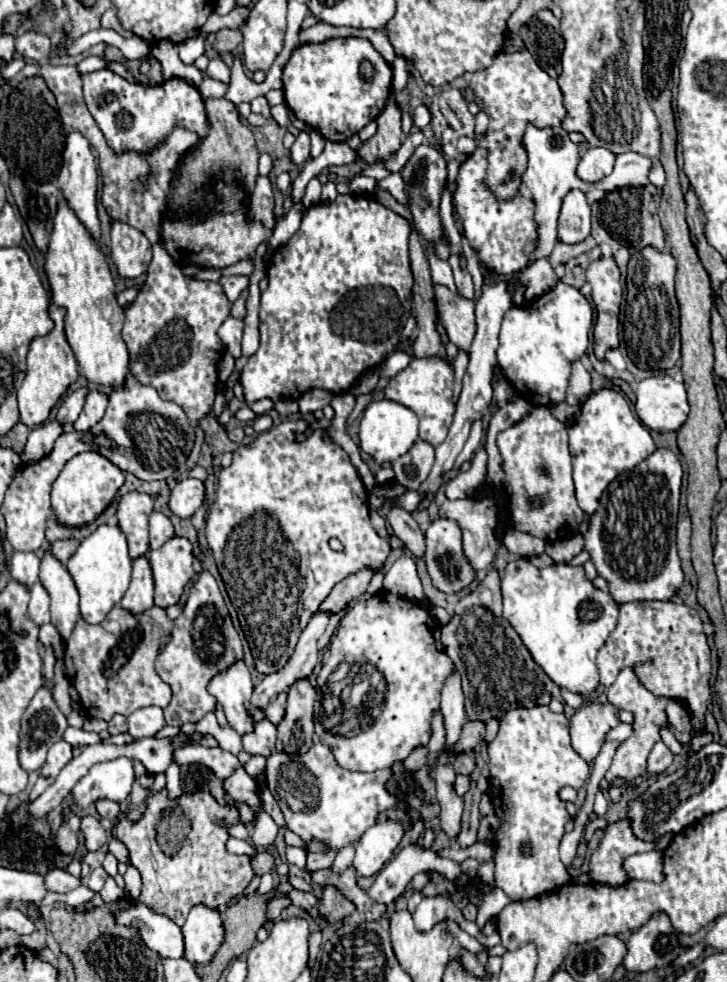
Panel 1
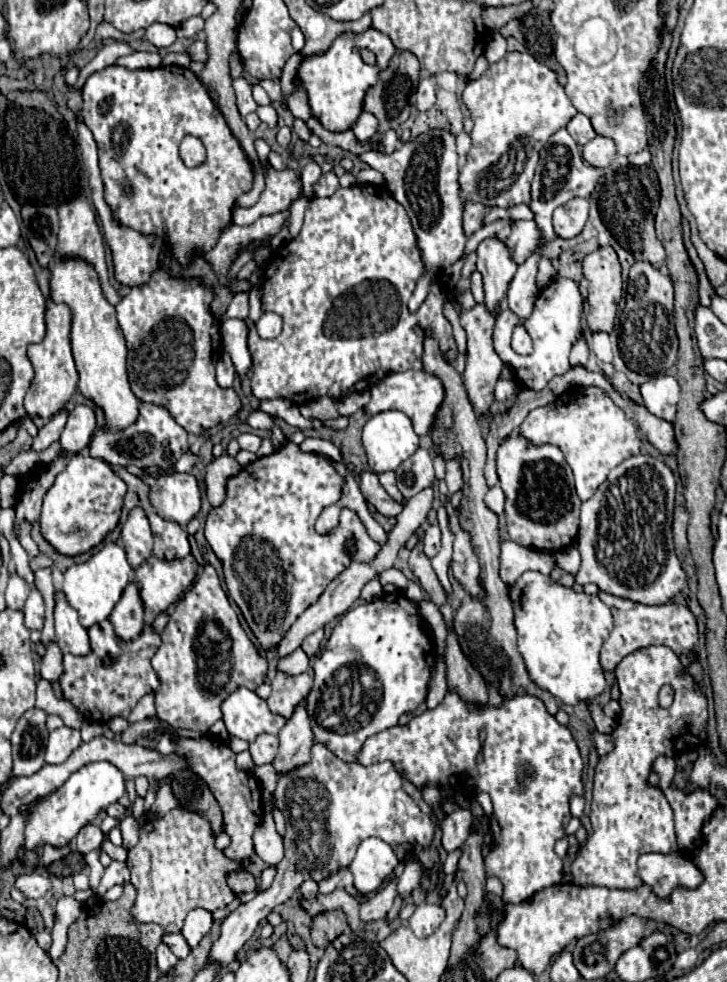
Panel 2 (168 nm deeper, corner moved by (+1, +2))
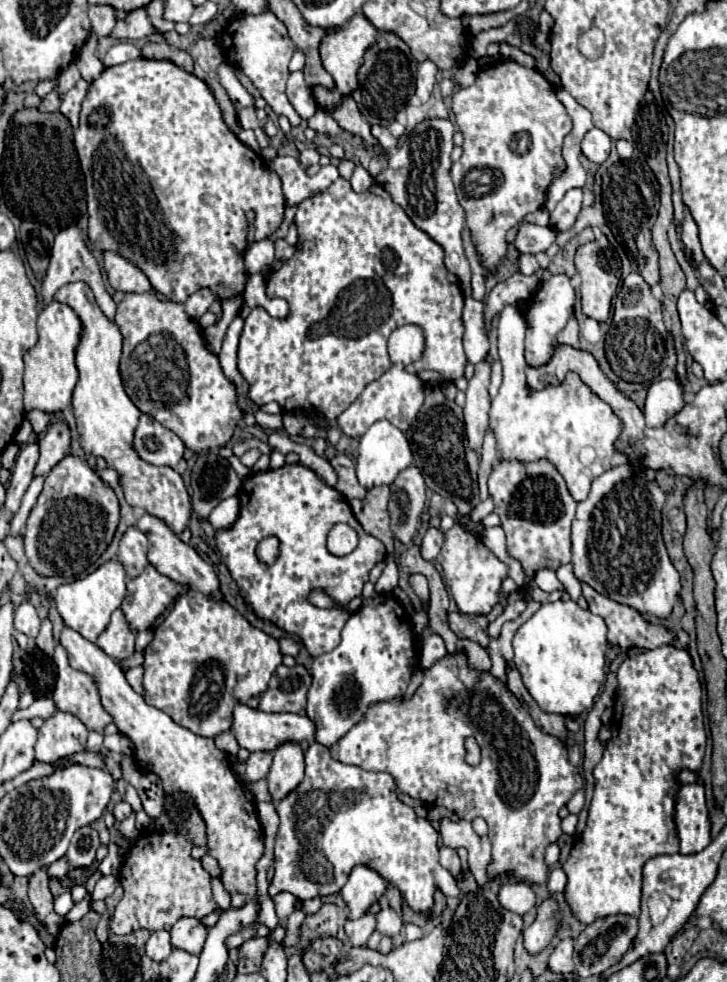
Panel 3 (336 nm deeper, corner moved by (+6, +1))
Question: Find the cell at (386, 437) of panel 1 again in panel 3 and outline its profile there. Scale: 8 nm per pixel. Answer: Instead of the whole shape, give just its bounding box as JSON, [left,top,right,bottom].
[357,420,413,490]

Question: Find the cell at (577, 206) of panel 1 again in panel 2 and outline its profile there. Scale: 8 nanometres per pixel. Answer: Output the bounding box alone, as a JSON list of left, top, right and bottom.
[554,197,588,239]

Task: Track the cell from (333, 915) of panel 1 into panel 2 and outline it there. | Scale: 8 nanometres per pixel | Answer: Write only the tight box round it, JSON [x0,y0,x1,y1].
[312,911,348,947]

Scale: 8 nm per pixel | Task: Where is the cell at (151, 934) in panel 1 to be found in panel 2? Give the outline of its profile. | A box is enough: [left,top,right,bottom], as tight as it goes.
[162,933,190,959]

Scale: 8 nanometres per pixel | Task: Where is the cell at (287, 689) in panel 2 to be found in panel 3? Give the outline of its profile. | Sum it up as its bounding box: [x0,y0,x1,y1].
[259,666,311,712]

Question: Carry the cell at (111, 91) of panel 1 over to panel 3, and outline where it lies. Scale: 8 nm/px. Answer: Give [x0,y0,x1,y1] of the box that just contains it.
[75,60,285,304]

